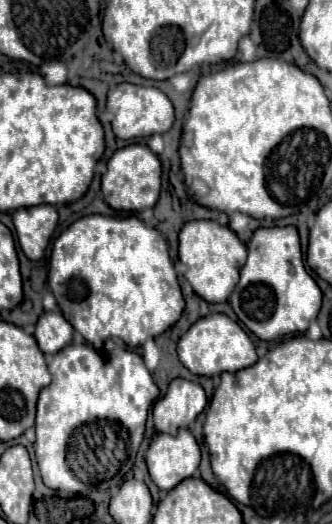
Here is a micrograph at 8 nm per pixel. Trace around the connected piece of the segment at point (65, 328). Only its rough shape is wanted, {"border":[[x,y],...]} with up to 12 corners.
{"border":[[43,313],[35,339],[43,353],[71,343],[73,327],[61,313]]}

